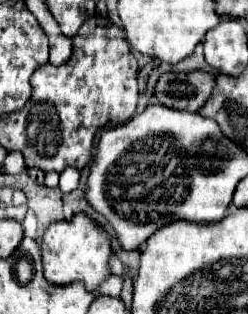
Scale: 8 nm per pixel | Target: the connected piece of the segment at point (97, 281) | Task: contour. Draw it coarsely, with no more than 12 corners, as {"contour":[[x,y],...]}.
{"contour":[[85,212],[47,228],[51,284],[95,292],[111,276],[111,236]]}

